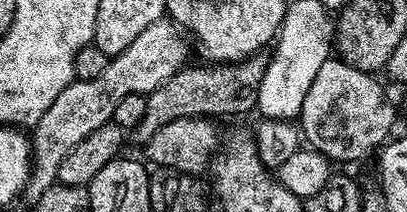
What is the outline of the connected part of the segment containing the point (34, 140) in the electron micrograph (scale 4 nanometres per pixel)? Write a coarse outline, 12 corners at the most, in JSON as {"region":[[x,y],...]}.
{"region":[[153,21],[97,77],[76,79],[30,132],[25,191],[188,62],[180,28]]}

